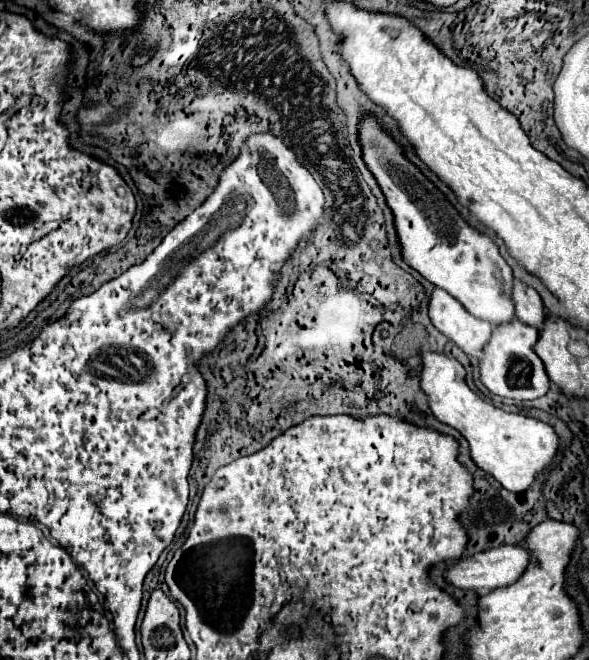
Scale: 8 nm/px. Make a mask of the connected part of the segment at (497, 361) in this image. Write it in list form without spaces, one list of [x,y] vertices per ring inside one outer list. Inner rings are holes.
[[[512,320],[510,324],[500,324],[492,330],[484,356],[480,358],[480,382],[496,396],[512,398],[512,400],[536,400],[544,396],[550,388],[548,374],[544,370],[542,360],[536,356],[532,346],[538,340],[538,330],[534,326],[522,324],[520,320]]]

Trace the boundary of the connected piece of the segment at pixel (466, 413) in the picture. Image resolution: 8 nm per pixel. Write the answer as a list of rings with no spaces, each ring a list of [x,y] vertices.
[[[424,352],[422,354],[422,376],[420,388],[428,398],[434,418],[442,424],[456,428],[470,446],[470,458],[474,464],[484,470],[488,476],[498,480],[502,488],[510,492],[524,492],[540,474],[552,464],[552,458],[558,450],[558,436],[552,426],[526,418],[520,414],[504,414],[504,410],[478,398],[464,382],[466,372],[462,364],[442,352]]]

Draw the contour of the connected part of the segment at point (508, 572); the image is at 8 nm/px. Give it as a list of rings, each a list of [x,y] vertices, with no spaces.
[[[500,546],[500,548],[490,548],[466,558],[460,558],[454,566],[444,570],[444,580],[460,590],[476,590],[476,592],[488,592],[494,588],[508,586],[518,580],[526,572],[526,566],[530,564],[528,560],[528,550],[522,546]]]

